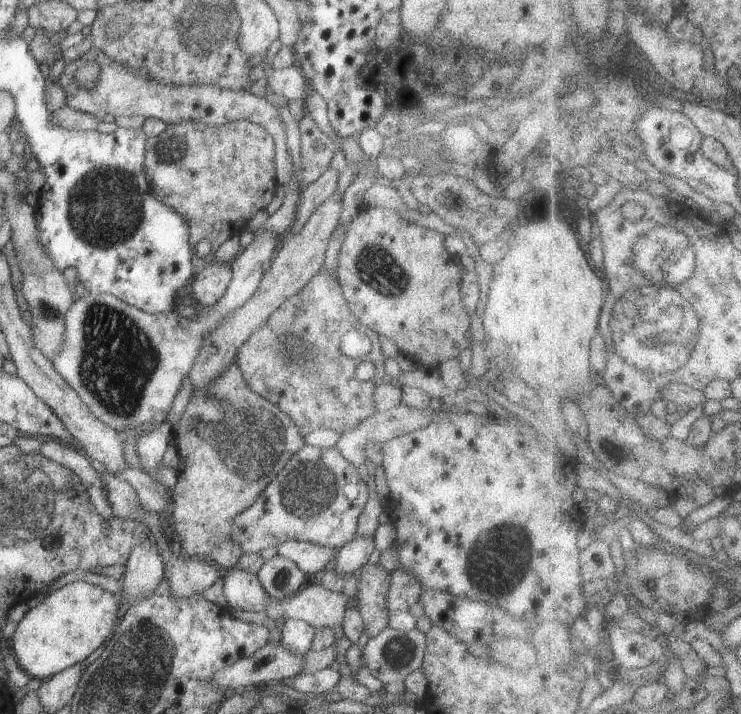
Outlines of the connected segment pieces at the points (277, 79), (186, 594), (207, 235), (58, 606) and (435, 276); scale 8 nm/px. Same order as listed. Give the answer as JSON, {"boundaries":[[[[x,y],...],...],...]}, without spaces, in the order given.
{"boundaries":[[[[299,67],[275,69],[267,78],[268,87],[273,93],[290,100],[304,100],[310,94],[306,78]]],[[[162,540],[158,544],[164,558],[163,568],[170,586],[170,594],[176,598],[190,598],[201,594],[212,586],[223,575],[223,569],[210,560],[199,557],[186,557],[183,554],[176,558],[170,552],[171,543]]],[[[250,120],[228,122],[224,126],[206,126],[200,122],[171,124],[161,135],[148,137],[144,159],[146,176],[154,198],[184,216],[189,226],[192,246],[200,240],[208,240],[212,244],[212,252],[215,252],[221,244],[232,238],[233,234],[240,232],[232,228],[242,228],[255,214],[266,209],[274,198],[278,185],[274,144],[266,129]]],[[[74,581],[58,588],[26,612],[18,622],[11,637],[18,666],[30,677],[45,680],[84,662],[117,628],[118,608],[114,593],[98,585]]],[[[363,207],[360,209],[359,214],[350,221],[350,226],[348,226],[345,236],[342,248],[340,248],[336,276],[353,318],[356,318],[356,321],[360,322],[364,329],[372,330],[376,334],[389,339],[398,346],[400,354],[410,356],[416,364],[431,369],[438,369],[439,365],[446,360],[455,360],[464,349],[470,348],[472,335],[470,334],[469,324],[471,320],[463,306],[460,290],[458,290],[458,284],[461,284],[464,273],[458,268],[458,264],[452,260],[453,256],[448,250],[449,239],[446,236],[431,229],[417,226],[414,222],[403,220],[396,211],[377,207]]]]}

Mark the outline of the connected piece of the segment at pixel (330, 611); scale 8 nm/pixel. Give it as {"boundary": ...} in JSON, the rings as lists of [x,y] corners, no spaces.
{"boundary":[[[312,580],[282,600],[268,600],[266,613],[272,620],[296,618],[308,622],[315,629],[333,629],[342,628],[346,612],[352,610],[352,607],[353,603],[348,596],[332,592]]]}

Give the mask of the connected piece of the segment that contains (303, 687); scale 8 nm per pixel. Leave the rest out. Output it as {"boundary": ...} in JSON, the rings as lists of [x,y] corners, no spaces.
{"boundary":[[[326,667],[318,672],[306,672],[283,680],[284,689],[292,688],[298,692],[304,692],[310,697],[329,693],[334,690],[340,680],[341,674],[331,667]]]}

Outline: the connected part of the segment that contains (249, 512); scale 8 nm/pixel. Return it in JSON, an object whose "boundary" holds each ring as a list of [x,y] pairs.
{"boundary":[[[305,444],[266,485],[254,504],[234,518],[232,542],[242,548],[243,554],[258,554],[289,540],[340,548],[356,537],[368,495],[368,485],[338,448]]]}

